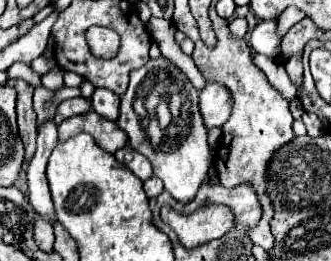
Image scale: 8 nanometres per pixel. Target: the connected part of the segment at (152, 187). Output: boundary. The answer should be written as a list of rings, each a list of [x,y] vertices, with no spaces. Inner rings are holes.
[[[150,177],[148,181],[144,181],[144,191],[146,191],[148,197],[156,197],[156,195],[160,195],[160,193],[164,191],[162,181],[160,181],[158,177]]]

